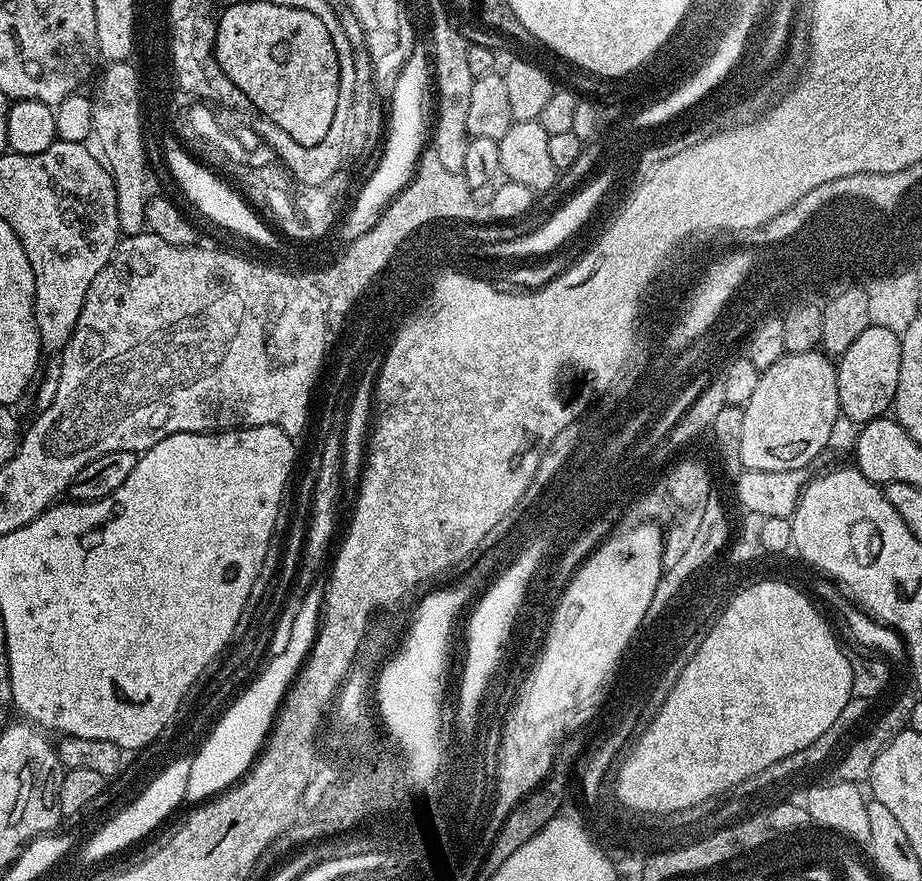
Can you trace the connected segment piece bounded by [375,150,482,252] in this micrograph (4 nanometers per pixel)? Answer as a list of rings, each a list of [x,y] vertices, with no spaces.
[[[428,150],[421,155],[415,172],[412,173],[411,180],[406,187],[388,203],[384,213],[380,215],[380,224],[376,227],[376,248],[380,252],[392,252],[397,241],[401,240],[404,233],[417,229],[428,222],[436,220],[476,222],[482,216],[482,211],[478,206],[474,206],[471,198],[472,187],[465,182],[461,173],[454,170],[446,170],[442,166],[438,154]]]

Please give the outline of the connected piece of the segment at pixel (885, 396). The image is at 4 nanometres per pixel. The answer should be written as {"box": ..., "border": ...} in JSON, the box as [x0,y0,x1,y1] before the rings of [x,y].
{"box":[838,326,902,426],"border":[[[870,326],[850,343],[838,356],[838,402],[840,415],[846,421],[853,420],[856,426],[868,424],[885,415],[892,408],[898,390],[898,370],[902,362],[901,333],[883,326]]]}

